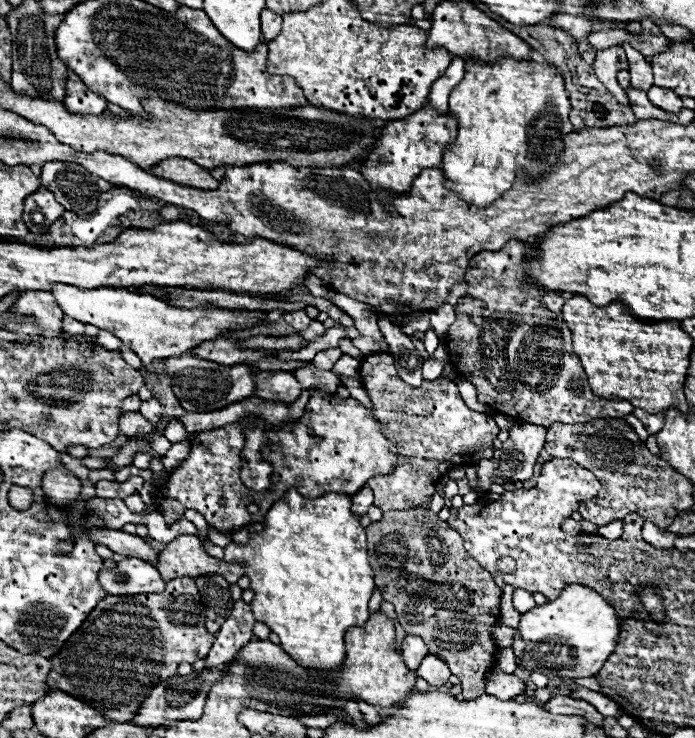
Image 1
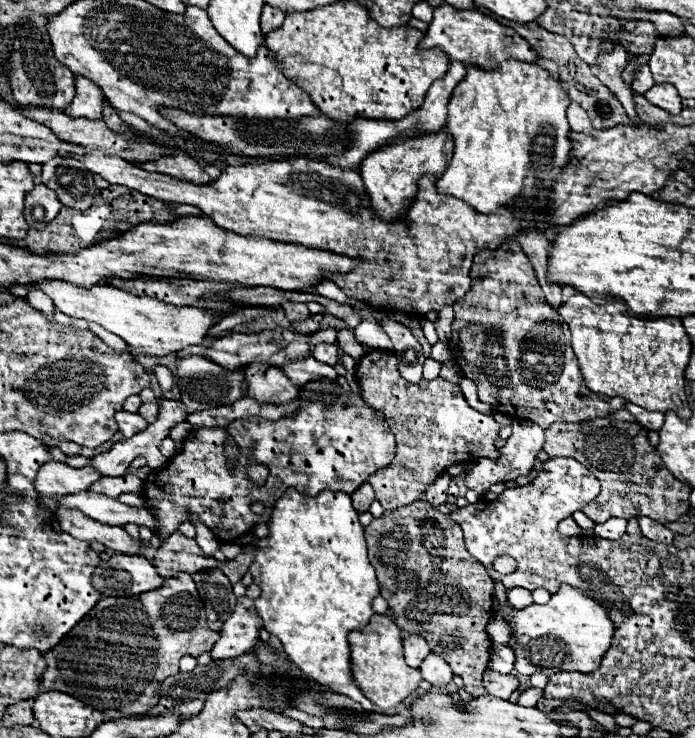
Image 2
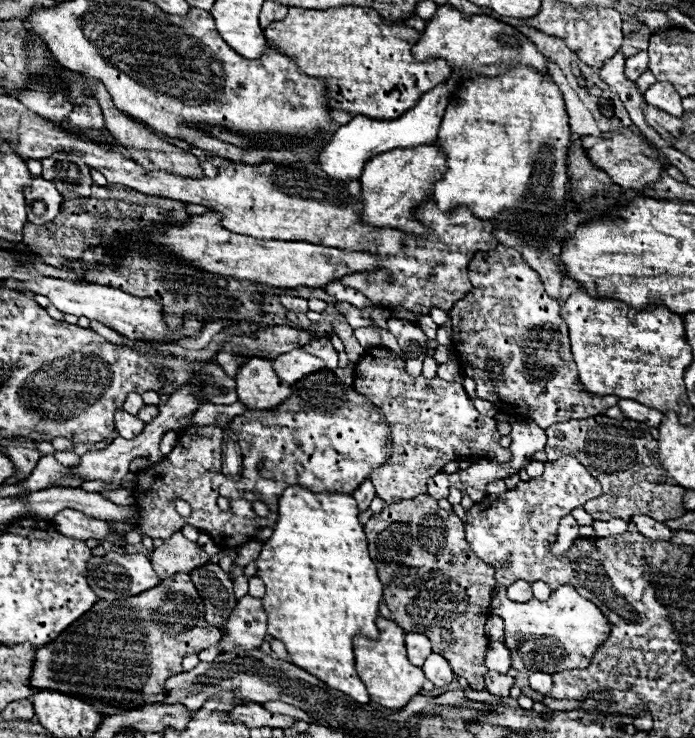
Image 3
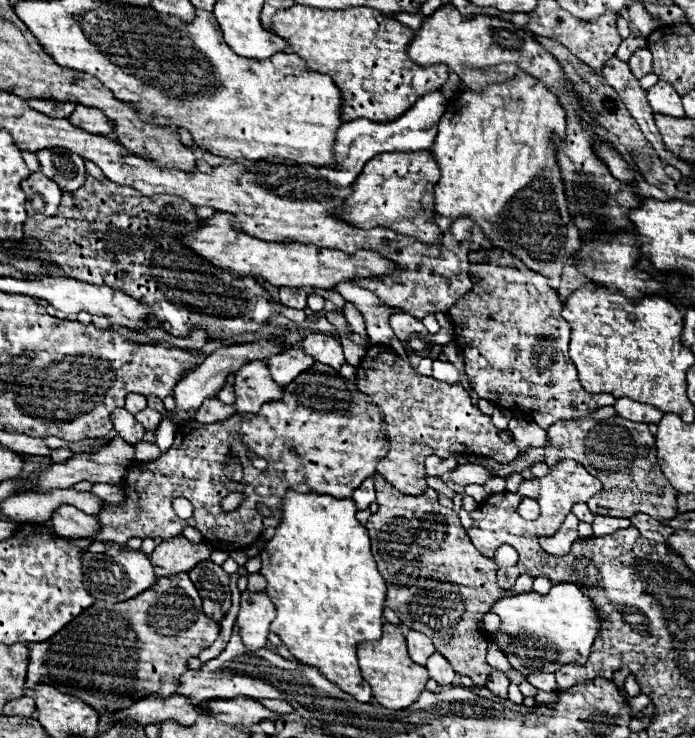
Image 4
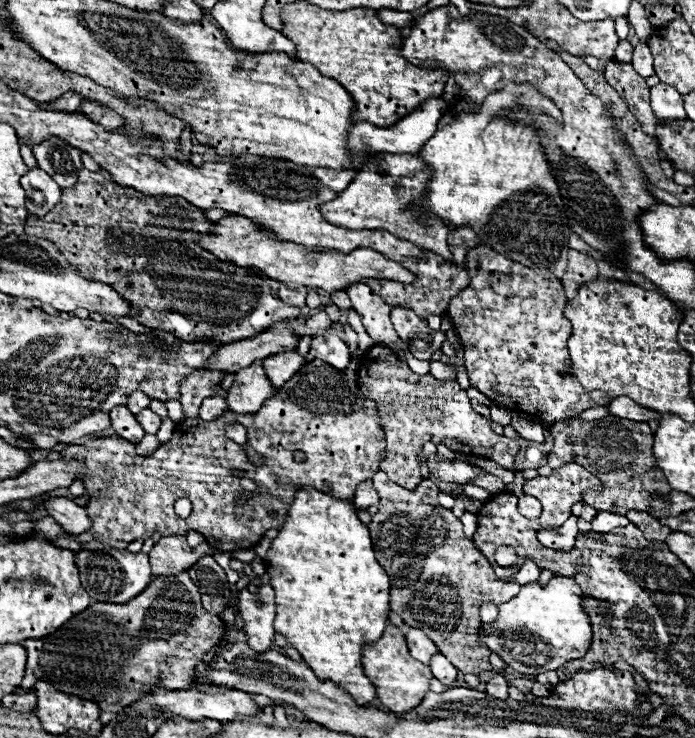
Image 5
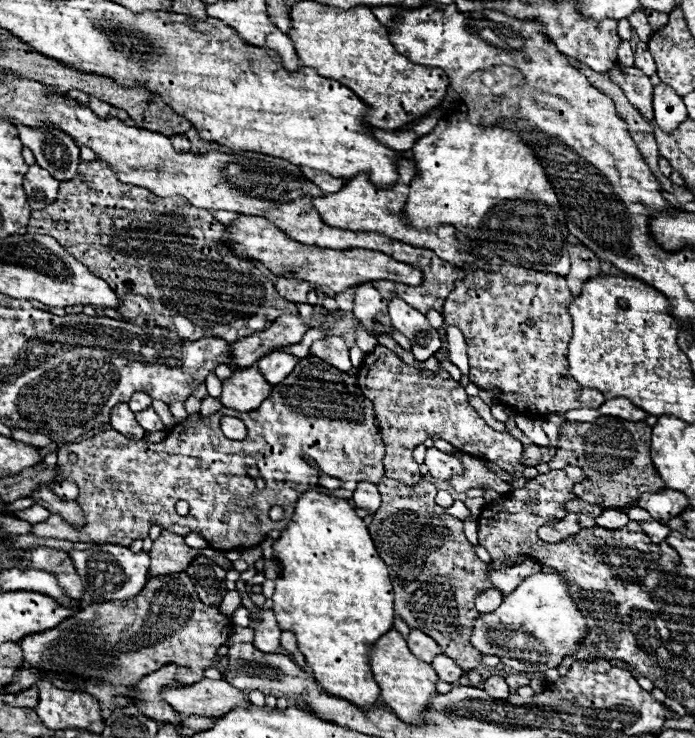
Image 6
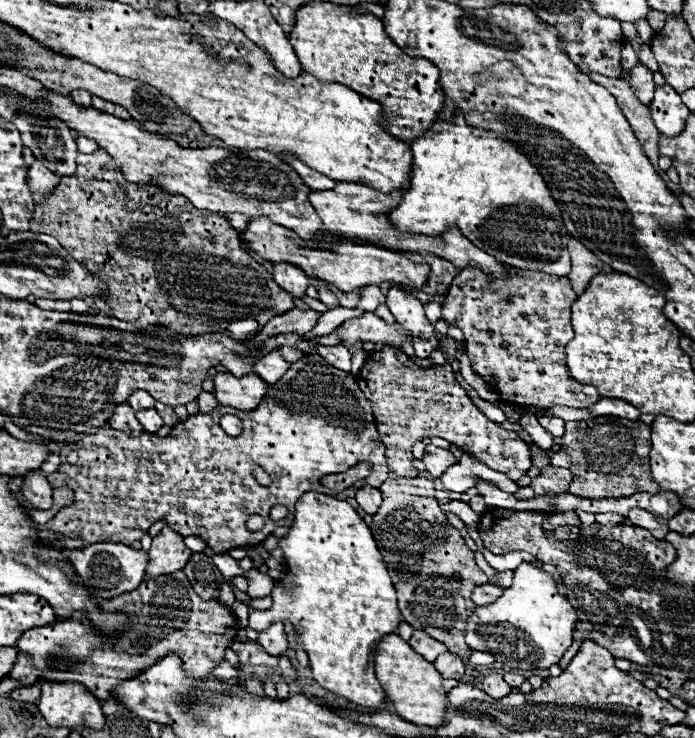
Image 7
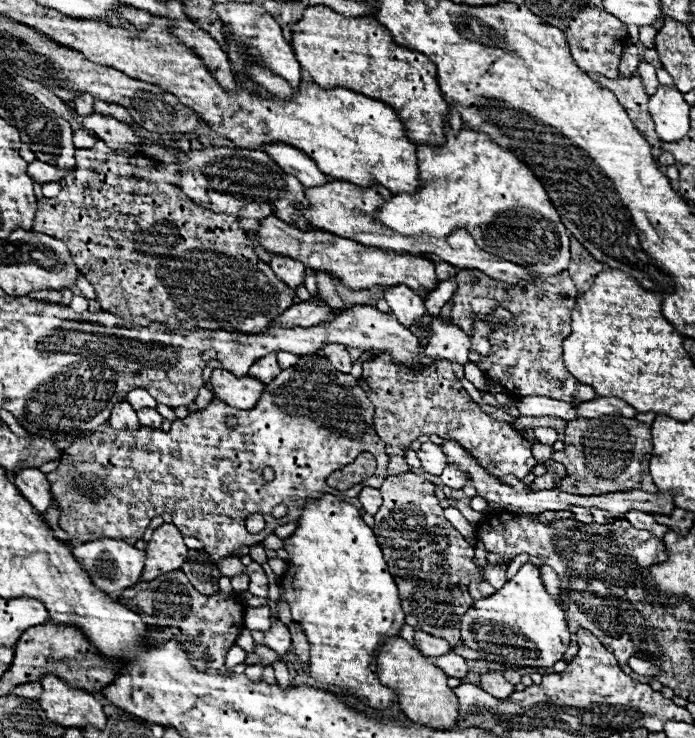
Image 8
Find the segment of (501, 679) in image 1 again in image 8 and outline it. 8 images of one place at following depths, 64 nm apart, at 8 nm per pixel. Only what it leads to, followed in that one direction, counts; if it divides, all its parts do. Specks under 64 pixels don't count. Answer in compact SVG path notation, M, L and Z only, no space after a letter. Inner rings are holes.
M500 672L482 674L482 688L498 700L506 700L514 692L514 684L510 684Z

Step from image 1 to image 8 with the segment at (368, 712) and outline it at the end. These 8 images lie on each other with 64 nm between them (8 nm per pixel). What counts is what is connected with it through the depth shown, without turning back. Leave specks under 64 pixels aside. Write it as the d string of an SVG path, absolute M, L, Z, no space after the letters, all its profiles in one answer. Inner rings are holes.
M324 494L318 500L308 500L306 502L306 506L302 510L302 516L298 520L298 530L296 530L296 534L292 534L290 538L284 540L284 550L290 552L290 564L288 564L288 570L284 572L284 576L280 580L280 598L290 604L294 622L298 622L302 626L302 632L308 636L308 642L310 642L310 676L316 678L318 682L340 686L340 688L344 688L346 694L352 694L352 696L368 700L368 704L372 708L390 708L396 702L396 690L380 684L378 674L376 674L376 660L374 658L376 658L376 650L378 650L380 644L384 644L390 638L396 638L400 634L400 628L404 626L404 612L402 612L402 606L400 606L396 582L392 580L392 574L388 572L388 564L384 568L384 556L382 556L382 550L380 550L380 546L376 542L376 536L374 536L372 528L364 522L364 518L362 518L362 514L358 512L356 506L352 506L348 502L342 502L332 494ZM248 610L246 612L246 628L248 630L264 630L270 628L270 610Z

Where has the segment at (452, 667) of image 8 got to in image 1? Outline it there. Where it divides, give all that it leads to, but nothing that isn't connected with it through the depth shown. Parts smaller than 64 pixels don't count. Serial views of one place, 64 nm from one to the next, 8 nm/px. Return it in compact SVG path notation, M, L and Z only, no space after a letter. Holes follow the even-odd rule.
M428 654L422 660L422 664L420 664L420 668L416 672L418 672L420 678L424 678L432 686L444 686L448 682L448 678L450 678L450 668L434 654Z

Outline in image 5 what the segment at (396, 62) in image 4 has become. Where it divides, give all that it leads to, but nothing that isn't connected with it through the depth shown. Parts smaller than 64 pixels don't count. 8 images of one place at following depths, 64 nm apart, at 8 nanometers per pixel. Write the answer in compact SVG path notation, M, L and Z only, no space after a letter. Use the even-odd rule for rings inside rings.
M294 2L286 4L282 8L282 34L290 38L296 44L298 58L302 62L308 62L320 70L322 76L334 78L340 82L350 96L356 100L356 112L352 118L358 120L368 120L376 126L392 126L400 122L408 112L414 112L424 104L428 98L440 98L444 92L444 84L448 80L448 74L444 70L426 70L410 64L406 58L400 56L400 40L402 34L394 26L386 26L378 20L376 10L372 8L352 8L352 10L322 10L310 2Z

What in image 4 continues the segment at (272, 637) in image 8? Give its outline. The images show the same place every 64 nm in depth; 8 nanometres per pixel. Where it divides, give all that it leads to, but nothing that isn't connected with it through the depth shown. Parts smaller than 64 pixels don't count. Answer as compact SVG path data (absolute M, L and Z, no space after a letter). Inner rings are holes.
M242 592L240 600L240 612L238 612L238 626L240 626L240 636L246 644L248 650L260 650L268 642L270 634L270 622L274 620L276 608L274 604L262 598L264 592Z

